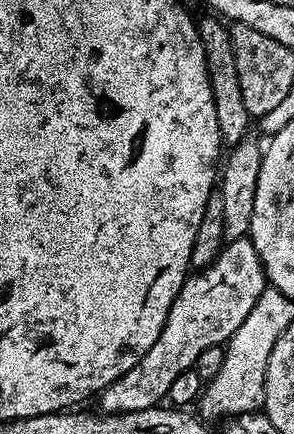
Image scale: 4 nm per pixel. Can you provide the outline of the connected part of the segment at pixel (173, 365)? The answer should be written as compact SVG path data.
M242 236L239 240L226 240L217 259L209 267L187 275L182 283L182 289L176 294L168 310L168 318L164 322L164 330L160 330L160 338L152 342L152 350L148 350L148 354L144 354L144 358L140 358L140 362L136 362L132 370L116 378L116 382L109 384L100 393L101 411L106 414L117 414L159 407L169 397L172 381L180 374L191 371L202 351L208 350L208 346L225 345L226 341L232 338L232 334L240 330L244 318L248 318L252 306L256 306L256 298L260 298L260 294L264 294L267 287L266 271L250 237Z

